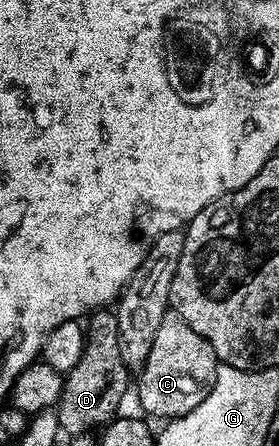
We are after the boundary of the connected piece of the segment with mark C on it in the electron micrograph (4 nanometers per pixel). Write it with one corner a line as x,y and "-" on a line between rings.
173,309
166,311
134,387
142,413
149,418
158,417
161,421
186,416
211,391
219,366
211,343
200,337

